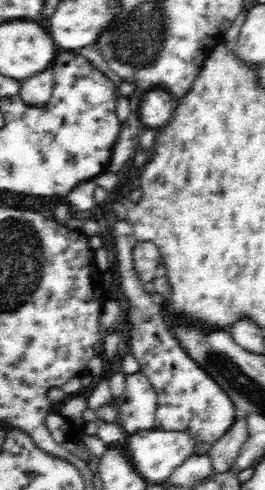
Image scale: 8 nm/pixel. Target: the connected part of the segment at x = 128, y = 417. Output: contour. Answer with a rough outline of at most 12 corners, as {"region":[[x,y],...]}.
{"region":[[143,372],[126,375],[115,405],[127,437],[156,429],[157,392]]}

